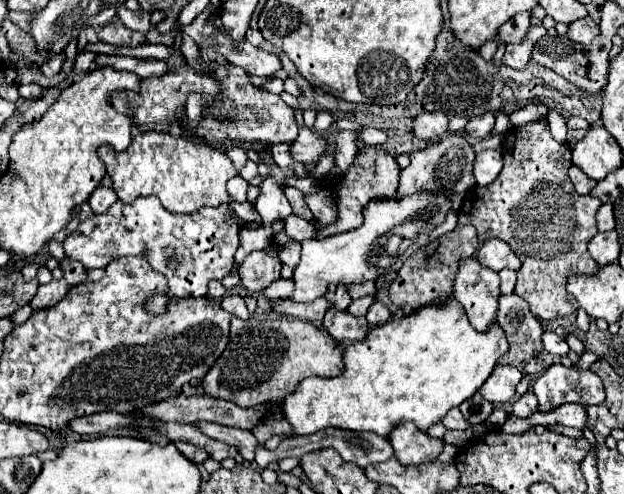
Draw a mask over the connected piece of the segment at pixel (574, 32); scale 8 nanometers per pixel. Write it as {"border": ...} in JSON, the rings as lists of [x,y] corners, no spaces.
{"border":[[[585,16],[583,20],[571,22],[569,32],[567,32],[567,36],[573,42],[583,42],[583,44],[589,44],[597,34],[599,34],[599,28],[597,28],[597,24],[589,16]]]}

